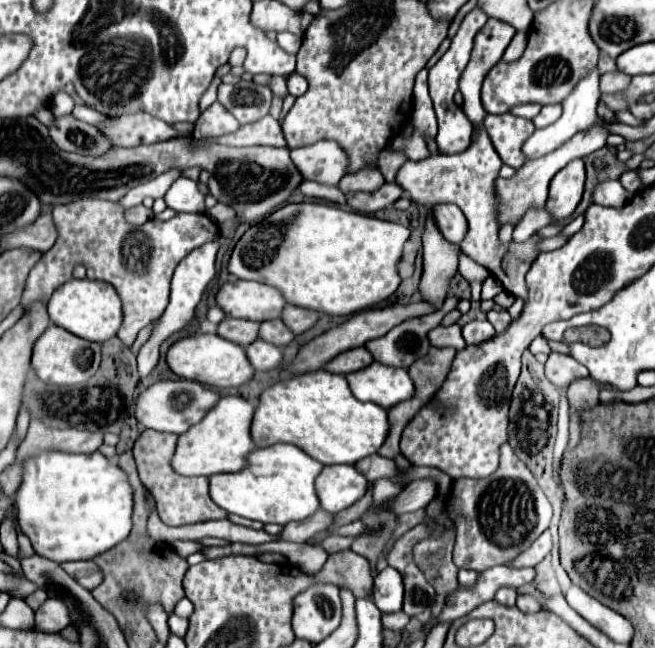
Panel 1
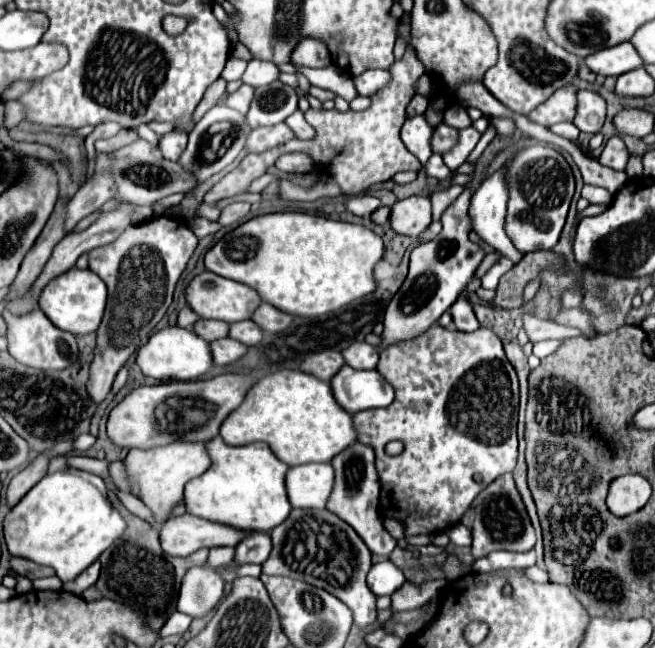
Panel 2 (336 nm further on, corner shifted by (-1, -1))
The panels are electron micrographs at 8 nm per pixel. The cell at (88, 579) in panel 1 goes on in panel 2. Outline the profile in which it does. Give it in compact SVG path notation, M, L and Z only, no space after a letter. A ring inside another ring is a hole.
M100 561L92 563L88 569L84 569L84 573L80 573L80 575L78 575L74 581L68 581L67 583L63 584L62 589L66 592L80 596L84 590L96 583L98 573L100 573Z

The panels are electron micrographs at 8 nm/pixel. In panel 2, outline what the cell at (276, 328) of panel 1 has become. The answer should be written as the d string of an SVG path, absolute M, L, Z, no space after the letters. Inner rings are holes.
M238 321L230 325L230 337L244 345L258 345L264 337L264 331L254 321Z

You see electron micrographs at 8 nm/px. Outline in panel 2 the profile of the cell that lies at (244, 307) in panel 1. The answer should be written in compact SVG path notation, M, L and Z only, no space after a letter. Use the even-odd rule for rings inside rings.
M204 271L200 275L196 275L188 289L186 289L186 299L190 303L190 307L202 317L202 319L220 319L226 323L236 323L236 321L244 321L250 319L252 313L260 307L262 297L256 293L256 289L236 283L232 279L224 279L212 271Z

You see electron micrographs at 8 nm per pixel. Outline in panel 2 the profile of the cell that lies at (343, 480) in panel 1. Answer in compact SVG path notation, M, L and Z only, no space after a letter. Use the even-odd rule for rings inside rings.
M306 463L290 467L288 497L300 509L324 509L334 485L334 469L330 463Z

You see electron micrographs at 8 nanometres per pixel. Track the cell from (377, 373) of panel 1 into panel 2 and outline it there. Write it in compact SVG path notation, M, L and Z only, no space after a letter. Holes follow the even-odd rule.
M348 365L330 381L334 397L348 413L374 407L388 407L394 401L394 389L378 371L358 371Z

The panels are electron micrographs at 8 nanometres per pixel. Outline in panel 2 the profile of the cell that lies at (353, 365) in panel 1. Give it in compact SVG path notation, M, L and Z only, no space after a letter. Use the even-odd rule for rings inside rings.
M326 349L320 353L312 353L302 361L302 371L310 373L322 381L330 381L334 373L338 373L344 367L344 357L340 351Z

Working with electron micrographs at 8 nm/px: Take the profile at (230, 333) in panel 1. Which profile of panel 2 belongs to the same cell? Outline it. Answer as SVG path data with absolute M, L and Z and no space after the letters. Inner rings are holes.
M200 319L200 321L194 325L194 333L200 335L202 339L206 339L208 343L210 343L210 341L216 341L216 339L228 337L228 329L230 329L228 323L224 323L224 321L214 321L214 319Z

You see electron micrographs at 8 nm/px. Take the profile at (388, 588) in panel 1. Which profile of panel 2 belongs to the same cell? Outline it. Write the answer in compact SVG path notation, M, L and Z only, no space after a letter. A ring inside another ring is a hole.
M380 561L372 565L368 573L368 587L374 595L392 595L396 589L404 585L404 573L392 561Z

